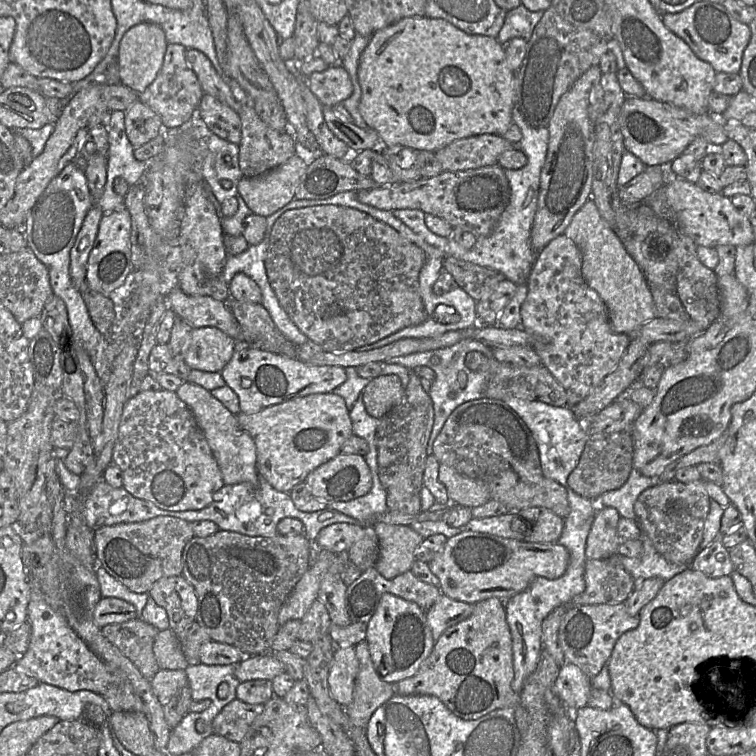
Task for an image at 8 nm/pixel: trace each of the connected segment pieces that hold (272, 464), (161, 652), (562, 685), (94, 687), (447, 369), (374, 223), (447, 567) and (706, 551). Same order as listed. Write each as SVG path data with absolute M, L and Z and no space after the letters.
M334 392L294 398L253 414L241 412L236 418L240 427L248 432L255 442L259 476L275 490L286 493L290 493L297 484L304 483L307 476L317 467L341 453L342 445L353 435L349 410L344 399Z
M170 628L158 632L153 644L153 652L162 670L185 670L189 665L177 634Z
M565 663L560 667L557 679L553 685L553 692L571 711L582 708L587 704L591 689L592 678L578 666Z
M31 585L28 618L32 629L28 650L14 666L38 679L68 691L90 690L102 693L110 680L107 664L69 626L61 611L53 609L42 592Z
M464 339L450 347L397 356L385 361L403 365L409 370L413 370L417 366L425 366L435 373L432 382L426 378L420 380L423 389L433 402L434 409L433 427L427 444L428 455L433 455L433 442L439 435L449 415L461 404L485 396L490 376L485 372L472 371L465 365L465 357L470 352L481 352L489 358L494 357L490 347L473 339Z
M319 205L285 211L274 223L270 233L270 242L265 258L268 281L291 321L308 340L320 345L323 352L355 351L360 347L375 343L399 330L422 324L428 314L419 293L419 273L426 261L425 252L401 236L388 224L357 209L337 206Z
M461 531L447 539L445 547L428 563L440 581L440 591L451 599L476 604L490 598L505 601L526 590L538 577L558 579L570 562L568 550L558 543L526 542Z
M718 538L703 548L689 566L710 578L729 576L735 571L729 550Z

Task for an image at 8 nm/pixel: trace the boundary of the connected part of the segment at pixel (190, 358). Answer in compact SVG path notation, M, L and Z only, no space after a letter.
M215 327L192 330L184 360L191 369L221 372L230 361L236 340Z

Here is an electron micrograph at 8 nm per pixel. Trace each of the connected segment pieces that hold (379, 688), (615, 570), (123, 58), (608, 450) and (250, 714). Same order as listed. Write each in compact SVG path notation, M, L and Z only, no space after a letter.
M366 641L355 645L360 670L355 681L352 703L346 712L351 723L364 732L377 708L396 694L395 686L385 682L374 668Z
M619 554L607 559L585 562L586 588L572 605L616 605L625 603L634 591L634 580L619 562Z
M141 23L123 36L117 55L120 83L136 93L142 93L157 77L168 46L164 30L154 23Z
M630 431L596 434L587 440L576 468L569 474L569 487L582 497L595 499L623 486L633 469L633 438Z
M238 698L227 704L212 723L213 733L241 743L263 705L245 703Z

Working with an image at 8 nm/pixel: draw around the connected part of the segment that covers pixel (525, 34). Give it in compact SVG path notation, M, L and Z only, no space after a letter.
M520 4L506 13L503 26L496 39L503 45L514 37L520 37L528 41L534 27L543 16L543 12L532 12Z

